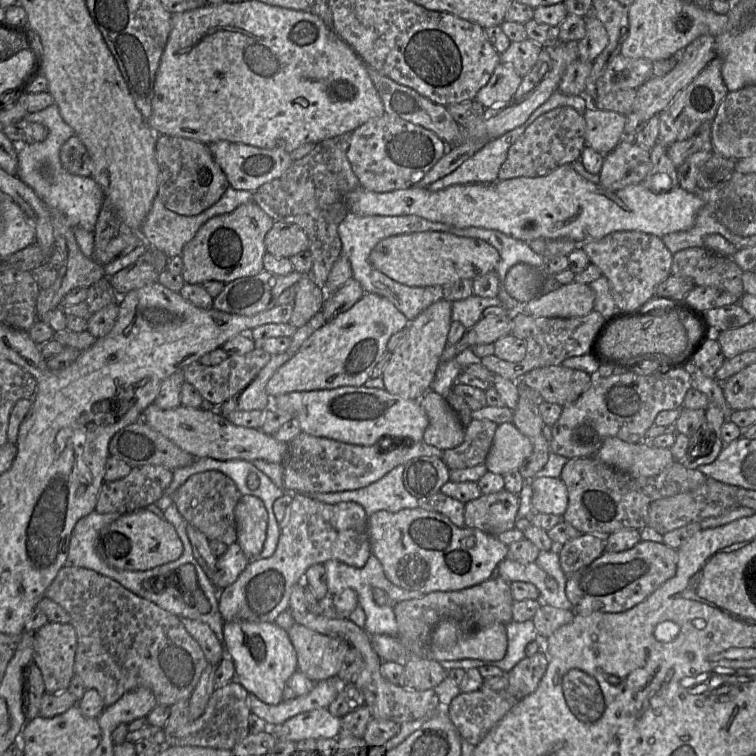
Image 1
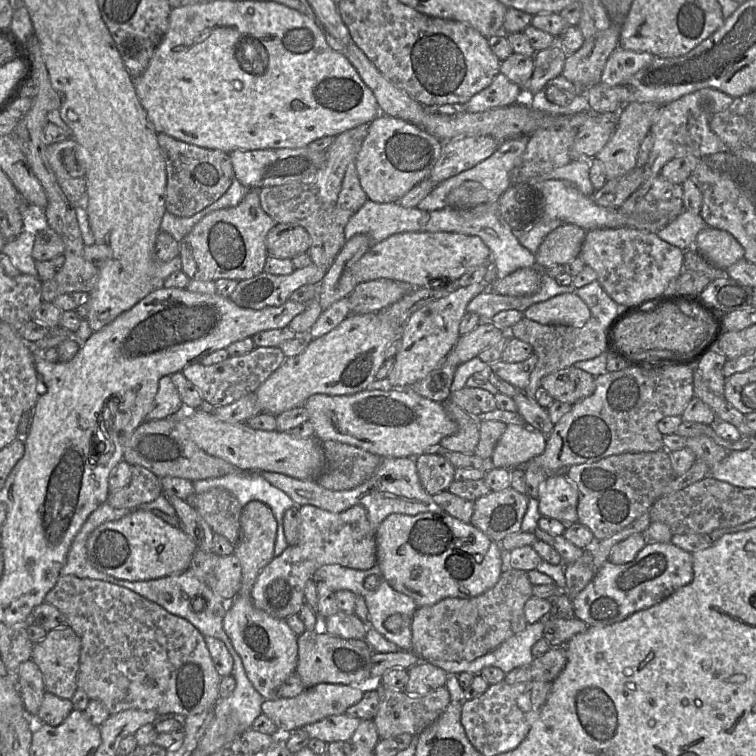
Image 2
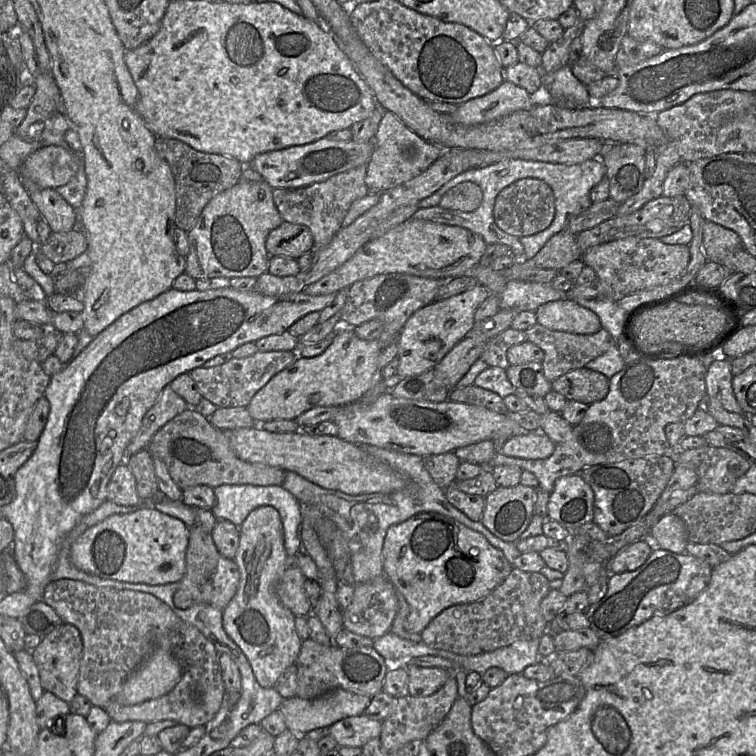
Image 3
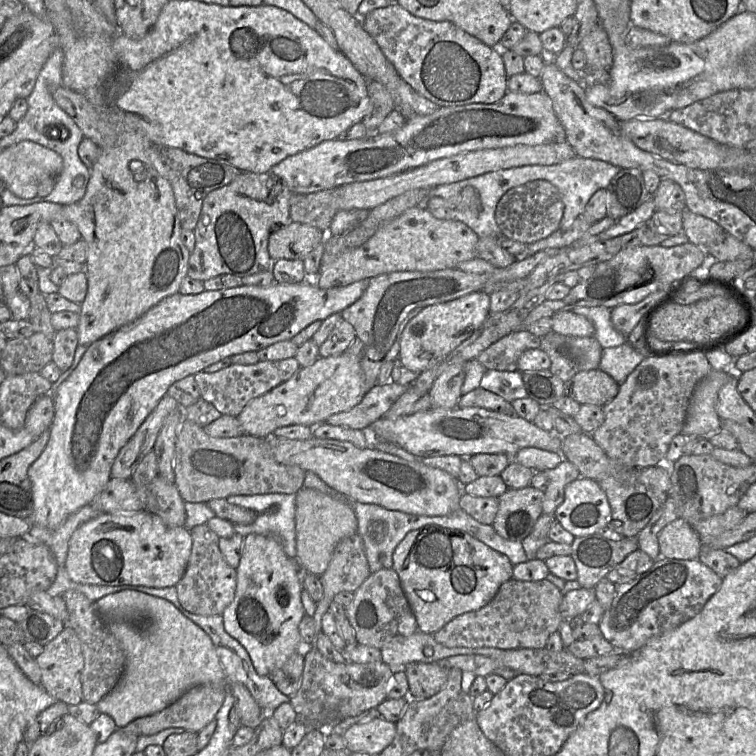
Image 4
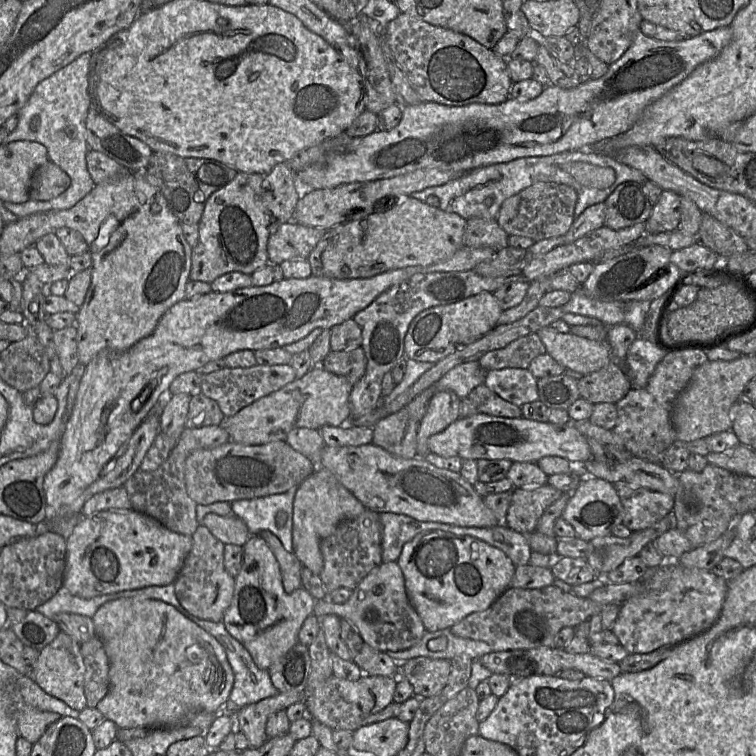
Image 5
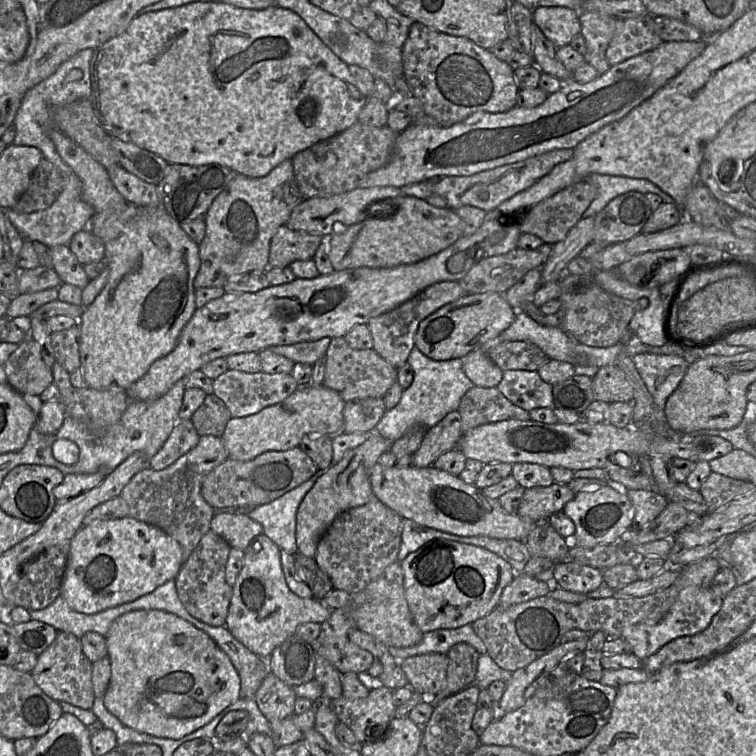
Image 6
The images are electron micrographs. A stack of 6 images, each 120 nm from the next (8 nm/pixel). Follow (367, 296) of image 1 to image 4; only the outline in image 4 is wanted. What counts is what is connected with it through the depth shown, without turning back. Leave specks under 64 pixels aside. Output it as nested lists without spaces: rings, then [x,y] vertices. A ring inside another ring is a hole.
[[[347,353],[319,357],[313,365],[300,367],[289,380],[250,401],[237,419],[244,431],[243,435],[267,438],[280,427],[315,427],[325,423],[331,415],[354,408],[366,393],[367,384],[361,367],[361,357]]]

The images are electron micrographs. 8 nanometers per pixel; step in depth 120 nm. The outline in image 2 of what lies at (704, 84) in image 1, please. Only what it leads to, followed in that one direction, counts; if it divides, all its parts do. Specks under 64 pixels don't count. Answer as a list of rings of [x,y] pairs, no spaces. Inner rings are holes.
[[[703,88],[662,106],[650,130],[654,144],[644,166],[645,180],[658,176],[663,166],[674,158],[692,155],[702,159],[715,153],[728,152],[726,145],[711,130],[710,120],[733,101],[734,98],[724,92]]]

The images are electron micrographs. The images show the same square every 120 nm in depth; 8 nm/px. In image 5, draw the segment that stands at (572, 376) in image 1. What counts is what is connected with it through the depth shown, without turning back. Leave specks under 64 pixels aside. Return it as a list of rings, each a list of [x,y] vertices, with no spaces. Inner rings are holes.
[[[613,358],[604,368],[577,380],[580,398],[591,404],[616,404],[632,388],[624,368]]]

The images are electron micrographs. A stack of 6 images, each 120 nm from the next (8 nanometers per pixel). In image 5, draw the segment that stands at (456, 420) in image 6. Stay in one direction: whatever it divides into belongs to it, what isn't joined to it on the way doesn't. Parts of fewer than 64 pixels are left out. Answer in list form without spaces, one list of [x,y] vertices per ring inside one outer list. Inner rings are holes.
[[[437,390],[429,401],[426,413],[421,420],[417,433],[417,457],[430,453],[428,439],[443,431],[460,418],[461,399],[451,391]]]

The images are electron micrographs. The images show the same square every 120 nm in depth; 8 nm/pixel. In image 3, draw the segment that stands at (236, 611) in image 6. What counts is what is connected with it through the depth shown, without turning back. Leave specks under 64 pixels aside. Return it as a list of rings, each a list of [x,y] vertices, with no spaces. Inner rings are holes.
[[[272,506],[252,510],[240,526],[239,533],[239,546],[233,559],[240,573],[239,585],[236,594],[223,609],[223,628],[246,655],[257,682],[264,688],[271,688],[286,668],[296,663],[302,644],[295,628],[295,615],[281,603],[277,594],[277,586],[292,564],[292,558],[285,550],[280,514]]]

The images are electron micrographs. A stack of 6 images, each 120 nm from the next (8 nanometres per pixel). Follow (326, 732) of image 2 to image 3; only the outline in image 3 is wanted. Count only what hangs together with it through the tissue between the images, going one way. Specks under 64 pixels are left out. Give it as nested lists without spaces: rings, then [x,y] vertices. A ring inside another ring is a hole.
[[[362,714],[344,718],[335,722],[328,727],[328,736],[331,736],[337,742],[338,746],[363,747],[368,741],[373,738],[380,738],[382,721],[369,718]]]

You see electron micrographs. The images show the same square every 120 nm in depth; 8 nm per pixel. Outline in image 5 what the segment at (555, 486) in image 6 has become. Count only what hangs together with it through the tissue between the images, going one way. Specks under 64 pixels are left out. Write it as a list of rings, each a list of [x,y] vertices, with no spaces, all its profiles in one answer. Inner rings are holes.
[[[549,485],[515,488],[504,525],[511,530],[529,535],[535,531],[545,510],[563,494]]]

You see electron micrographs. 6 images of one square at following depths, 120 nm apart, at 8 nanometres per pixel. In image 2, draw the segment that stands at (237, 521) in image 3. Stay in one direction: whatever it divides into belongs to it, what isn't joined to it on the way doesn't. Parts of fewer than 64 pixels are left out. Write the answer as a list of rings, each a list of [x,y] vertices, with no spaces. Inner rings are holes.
[[[260,472],[233,473],[219,478],[192,482],[194,494],[202,494],[213,488],[223,488],[231,492],[242,507],[254,500],[265,503],[271,508],[277,520],[275,557],[289,546],[284,535],[283,517],[295,503],[286,493],[271,485]]]

